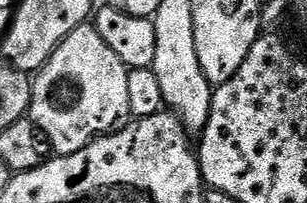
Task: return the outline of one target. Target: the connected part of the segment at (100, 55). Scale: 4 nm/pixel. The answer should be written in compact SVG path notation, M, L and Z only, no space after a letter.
M82 25L74 29L70 35L53 50L51 57L41 66L40 71L32 76L33 92L27 112L33 124L48 137L52 150L57 155L79 153L94 139L103 135L112 135L131 122L131 100L127 87L130 68L125 66L111 45L99 37L96 26Z

